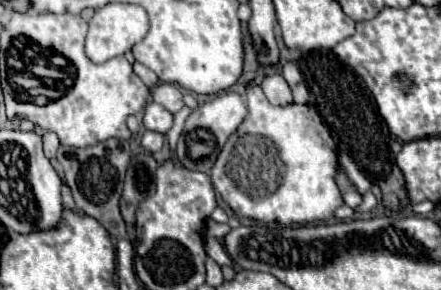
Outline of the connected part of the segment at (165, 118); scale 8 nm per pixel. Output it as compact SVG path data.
M147 104L145 106L145 114L143 114L143 126L147 130L159 132L159 134L167 134L169 128L173 126L173 114L169 110L165 110L161 104Z

